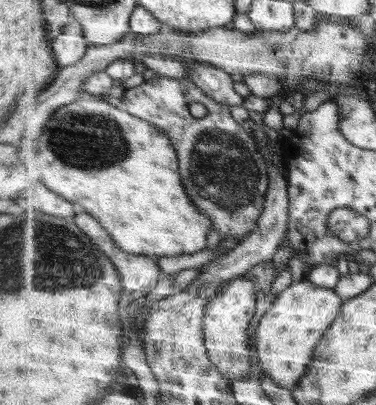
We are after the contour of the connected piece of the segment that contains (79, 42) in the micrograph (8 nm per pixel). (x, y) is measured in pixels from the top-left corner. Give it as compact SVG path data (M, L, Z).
M72 16L71 23L60 36L56 36L56 42L54 42L58 64L62 69L78 64L91 46L81 21L74 20Z

